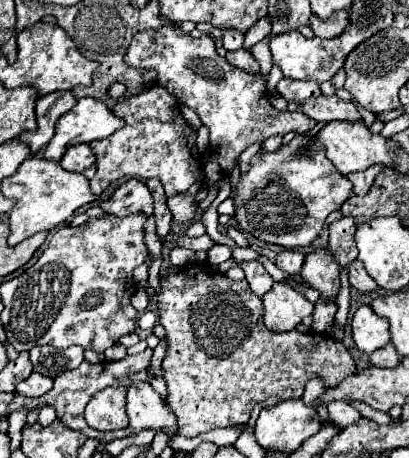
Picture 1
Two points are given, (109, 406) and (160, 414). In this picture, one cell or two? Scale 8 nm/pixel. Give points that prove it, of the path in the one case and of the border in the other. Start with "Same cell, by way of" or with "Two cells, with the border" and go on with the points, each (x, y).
Two cells, with the border (91, 428), (99, 429), (103, 432), (108, 432), (122, 430), (128, 426), (128, 418), (125, 411), (127, 388)

